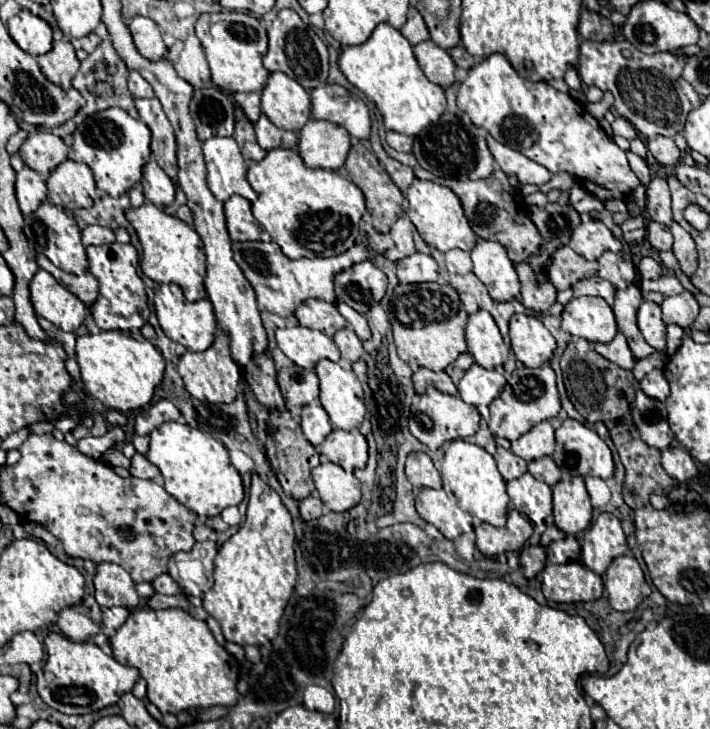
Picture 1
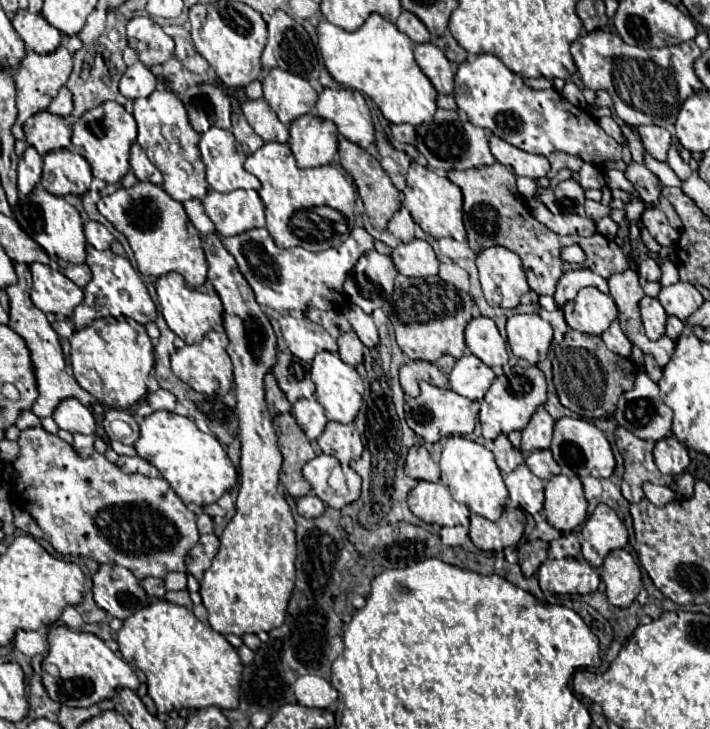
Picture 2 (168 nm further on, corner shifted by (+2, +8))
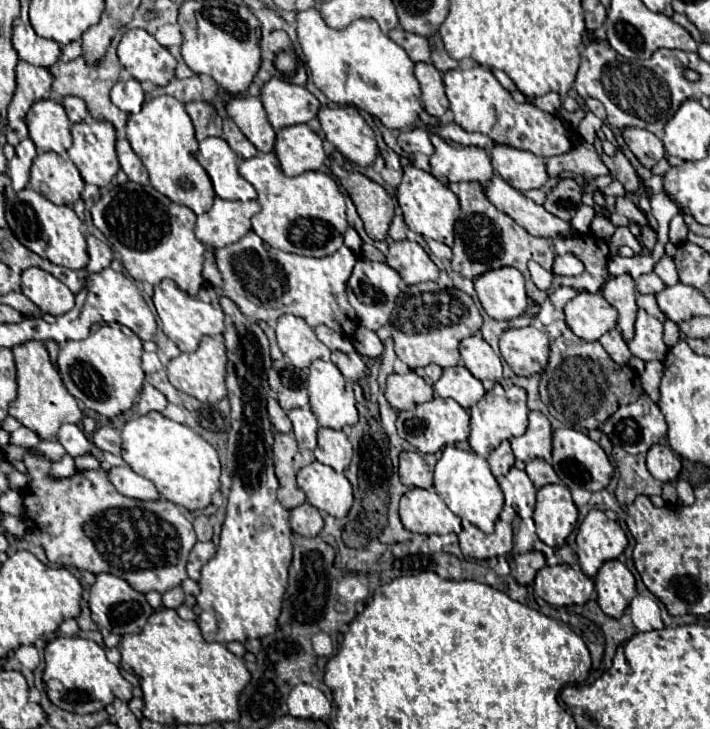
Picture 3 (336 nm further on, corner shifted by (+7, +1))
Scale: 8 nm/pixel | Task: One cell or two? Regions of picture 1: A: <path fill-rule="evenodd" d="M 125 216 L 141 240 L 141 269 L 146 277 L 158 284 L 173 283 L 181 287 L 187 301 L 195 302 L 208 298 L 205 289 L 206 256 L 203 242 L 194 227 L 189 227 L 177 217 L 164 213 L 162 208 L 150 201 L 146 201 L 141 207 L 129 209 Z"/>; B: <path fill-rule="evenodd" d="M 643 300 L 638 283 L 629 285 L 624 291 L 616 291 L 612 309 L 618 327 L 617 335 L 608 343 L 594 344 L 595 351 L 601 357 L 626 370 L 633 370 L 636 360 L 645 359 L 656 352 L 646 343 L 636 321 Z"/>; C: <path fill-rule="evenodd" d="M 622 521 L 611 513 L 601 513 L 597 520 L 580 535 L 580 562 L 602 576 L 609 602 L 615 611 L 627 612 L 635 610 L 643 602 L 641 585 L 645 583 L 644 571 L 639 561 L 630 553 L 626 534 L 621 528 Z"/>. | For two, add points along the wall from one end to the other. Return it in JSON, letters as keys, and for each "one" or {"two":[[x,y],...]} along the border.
{"A":"one","B":{"two":[[618,332],[625,338],[628,349],[636,359]]},"C":{"two":[[629,552],[617,556],[601,575]]}}

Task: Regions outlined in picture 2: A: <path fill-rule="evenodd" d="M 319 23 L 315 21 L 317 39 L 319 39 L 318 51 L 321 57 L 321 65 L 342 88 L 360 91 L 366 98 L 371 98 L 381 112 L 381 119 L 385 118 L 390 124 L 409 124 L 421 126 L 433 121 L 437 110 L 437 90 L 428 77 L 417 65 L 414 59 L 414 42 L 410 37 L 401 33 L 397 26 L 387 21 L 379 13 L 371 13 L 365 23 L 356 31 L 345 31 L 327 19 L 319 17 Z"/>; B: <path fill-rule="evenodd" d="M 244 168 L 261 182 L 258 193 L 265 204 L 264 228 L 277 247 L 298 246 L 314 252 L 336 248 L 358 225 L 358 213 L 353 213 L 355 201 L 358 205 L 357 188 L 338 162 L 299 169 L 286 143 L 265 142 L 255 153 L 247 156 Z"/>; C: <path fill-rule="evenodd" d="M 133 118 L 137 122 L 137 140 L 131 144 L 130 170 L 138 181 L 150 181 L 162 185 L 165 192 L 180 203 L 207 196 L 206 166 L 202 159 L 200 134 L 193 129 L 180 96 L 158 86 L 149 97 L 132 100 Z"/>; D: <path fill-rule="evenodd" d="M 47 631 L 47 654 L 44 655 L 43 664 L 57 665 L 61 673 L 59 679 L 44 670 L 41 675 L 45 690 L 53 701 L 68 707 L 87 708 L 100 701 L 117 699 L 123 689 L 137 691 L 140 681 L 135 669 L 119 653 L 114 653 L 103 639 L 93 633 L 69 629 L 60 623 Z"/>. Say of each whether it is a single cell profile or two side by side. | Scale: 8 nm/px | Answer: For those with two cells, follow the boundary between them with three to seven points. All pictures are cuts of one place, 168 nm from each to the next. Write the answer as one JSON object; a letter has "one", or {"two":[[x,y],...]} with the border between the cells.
{"A":"one","B":"one","C":{"two":[[137,140],[146,156],[161,173],[162,184]]},"D":"one"}

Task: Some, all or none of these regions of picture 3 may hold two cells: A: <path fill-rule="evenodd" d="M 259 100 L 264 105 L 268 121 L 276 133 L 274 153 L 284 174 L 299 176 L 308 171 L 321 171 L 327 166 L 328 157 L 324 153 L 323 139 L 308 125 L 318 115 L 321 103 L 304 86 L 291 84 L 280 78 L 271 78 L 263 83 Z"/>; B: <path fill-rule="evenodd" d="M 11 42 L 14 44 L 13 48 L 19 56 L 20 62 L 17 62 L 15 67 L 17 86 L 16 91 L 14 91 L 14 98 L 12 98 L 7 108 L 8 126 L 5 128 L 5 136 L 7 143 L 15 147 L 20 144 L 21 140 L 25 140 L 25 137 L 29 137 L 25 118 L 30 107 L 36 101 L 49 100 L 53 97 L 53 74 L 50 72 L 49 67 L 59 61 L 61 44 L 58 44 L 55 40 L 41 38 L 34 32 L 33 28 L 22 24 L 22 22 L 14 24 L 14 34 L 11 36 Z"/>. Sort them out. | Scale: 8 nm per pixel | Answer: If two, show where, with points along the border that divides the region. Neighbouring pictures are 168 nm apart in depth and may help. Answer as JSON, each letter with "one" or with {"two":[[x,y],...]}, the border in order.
{"A":{"two":[[307,123],[295,123],[281,127],[277,131]]},"B":{"two":[[20,60],[23,59],[34,65],[48,68]]}}

